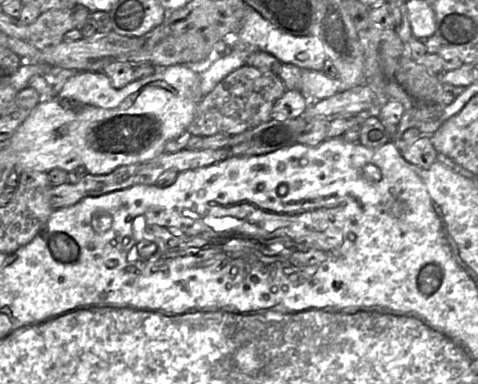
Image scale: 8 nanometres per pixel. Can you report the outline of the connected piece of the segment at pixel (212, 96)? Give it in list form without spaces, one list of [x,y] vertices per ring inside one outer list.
[[[244,65],[227,75],[199,101],[187,132],[200,137],[215,134],[233,136],[257,127],[272,119],[272,109],[285,91],[285,84],[275,73]]]

